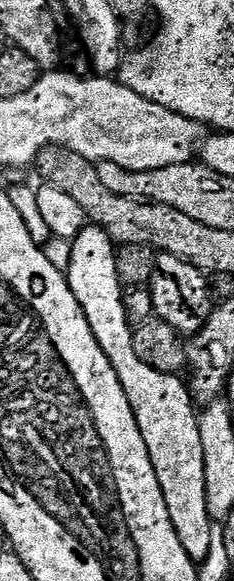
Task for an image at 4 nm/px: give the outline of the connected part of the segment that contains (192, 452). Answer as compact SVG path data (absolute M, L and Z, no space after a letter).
M93 226L83 228L82 233L71 243L70 266L65 269L64 275L66 281L70 283L72 294L76 294L76 302L80 302L80 306L84 310L84 318L88 318L88 326L92 326L92 334L96 338L96 342L100 342L100 350L104 350L108 362L112 362L112 370L116 370L116 378L120 378L120 386L124 386L124 394L132 406L132 414L136 414L136 426L140 426L140 434L144 434L144 446L148 446L148 458L152 458L152 470L156 470L156 482L160 482L160 490L164 494L164 506L168 506L168 518L172 518L172 530L176 530L176 538L180 538L180 546L184 546L184 554L188 554L188 558L200 562L204 558L208 558L208 550L212 547L212 530L216 527L216 524L208 514L208 498L204 490L204 446L202 445L204 432L203 429L198 429L198 416L194 413L196 405L190 395L187 381L181 375L152 370L152 366L140 362L134 345L134 328L130 326L128 318L125 317L124 302L122 301L124 286L116 274L116 245L107 232L102 228Z

